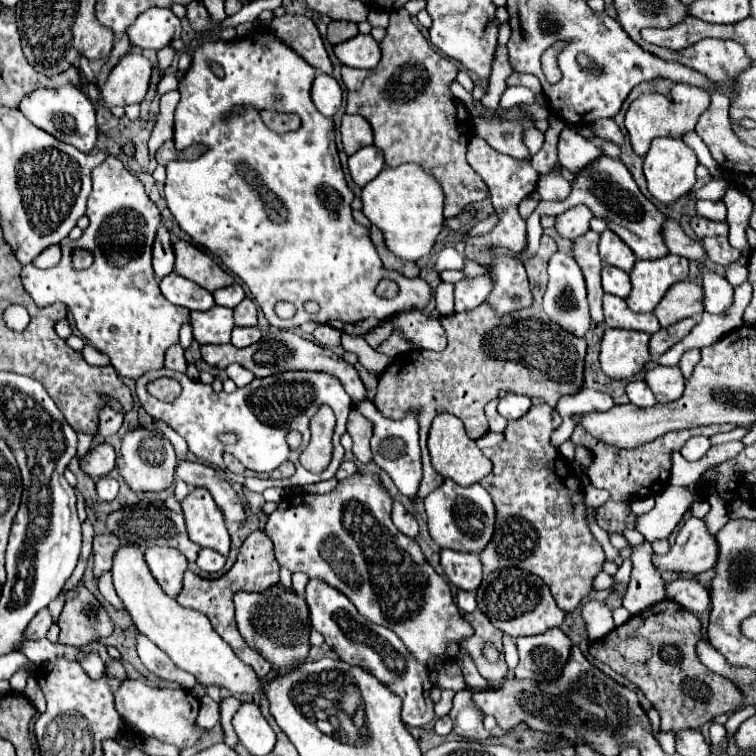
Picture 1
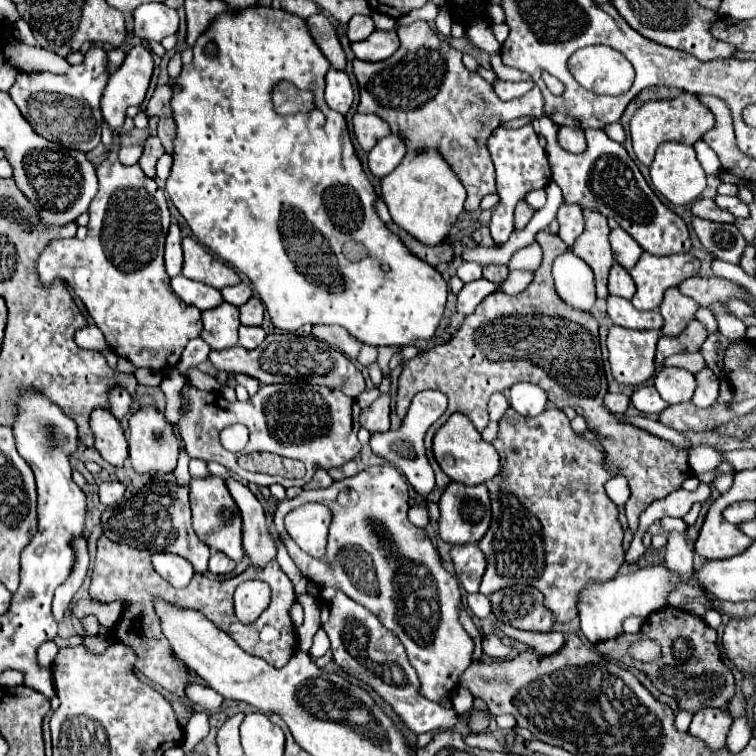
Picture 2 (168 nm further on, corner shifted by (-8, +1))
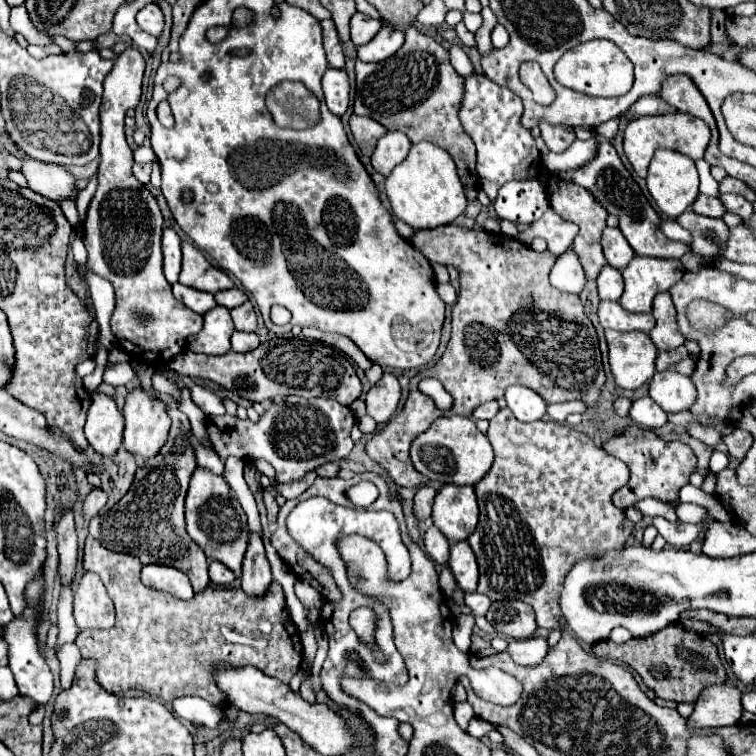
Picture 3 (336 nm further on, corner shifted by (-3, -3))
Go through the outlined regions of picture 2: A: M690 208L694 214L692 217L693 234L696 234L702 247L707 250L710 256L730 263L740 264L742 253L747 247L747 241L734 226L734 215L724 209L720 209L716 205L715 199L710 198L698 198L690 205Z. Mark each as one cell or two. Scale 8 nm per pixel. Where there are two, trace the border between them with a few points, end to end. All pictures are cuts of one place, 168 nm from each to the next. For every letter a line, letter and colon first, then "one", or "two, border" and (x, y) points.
A: two, border (694, 216), (717, 222), (732, 222)

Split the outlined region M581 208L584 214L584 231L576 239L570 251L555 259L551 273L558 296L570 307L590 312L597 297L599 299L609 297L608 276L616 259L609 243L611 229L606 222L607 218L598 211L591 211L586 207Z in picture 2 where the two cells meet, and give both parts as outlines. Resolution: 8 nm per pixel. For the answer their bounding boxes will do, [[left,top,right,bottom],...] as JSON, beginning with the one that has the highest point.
[[570,208,616,299],[551,252,596,311]]

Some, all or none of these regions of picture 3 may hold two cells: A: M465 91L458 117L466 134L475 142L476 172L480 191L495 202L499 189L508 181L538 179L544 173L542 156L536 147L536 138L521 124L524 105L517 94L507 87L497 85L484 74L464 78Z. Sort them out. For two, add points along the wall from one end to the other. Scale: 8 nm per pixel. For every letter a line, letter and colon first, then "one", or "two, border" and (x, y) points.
A: one

